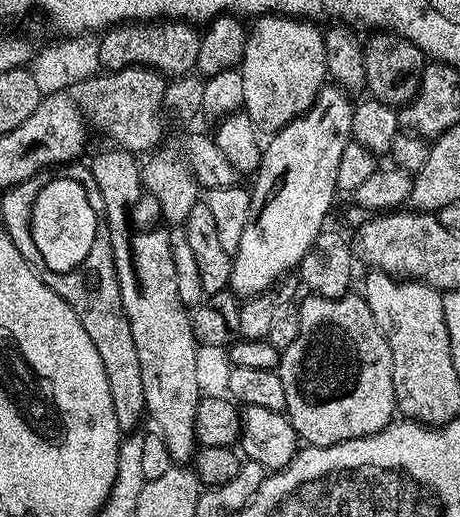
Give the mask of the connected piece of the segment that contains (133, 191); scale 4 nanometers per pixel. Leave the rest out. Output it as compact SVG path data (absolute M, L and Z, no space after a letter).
M112 149L94 156L91 171L103 200L115 272L119 280L119 296L131 324L135 352L139 352L145 413L148 421L157 422L156 429L167 444L167 452L174 463L185 464L199 449L196 408L203 397L196 372L199 343L193 331L190 311L183 304L183 300L179 300L175 260L171 256L170 231L136 230L129 223L129 210L140 204L141 194L143 198L141 166L133 159L136 157L130 151Z

